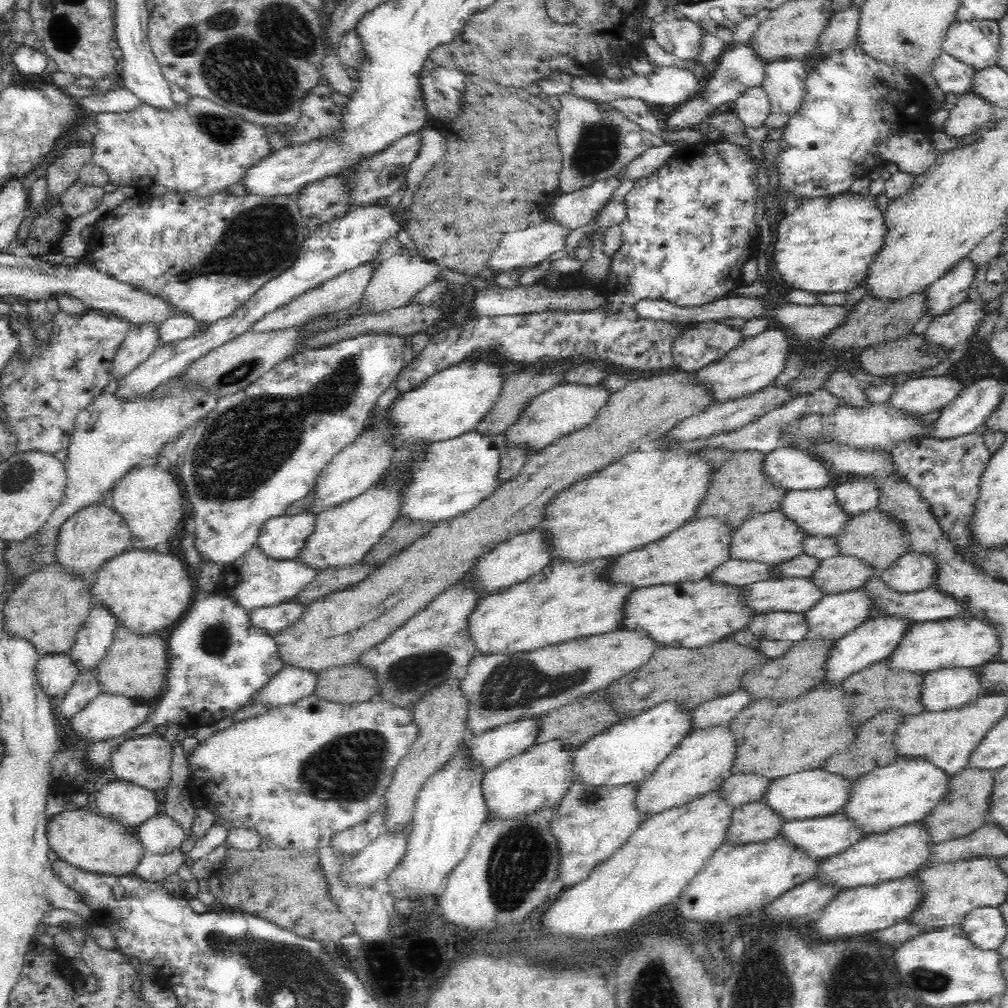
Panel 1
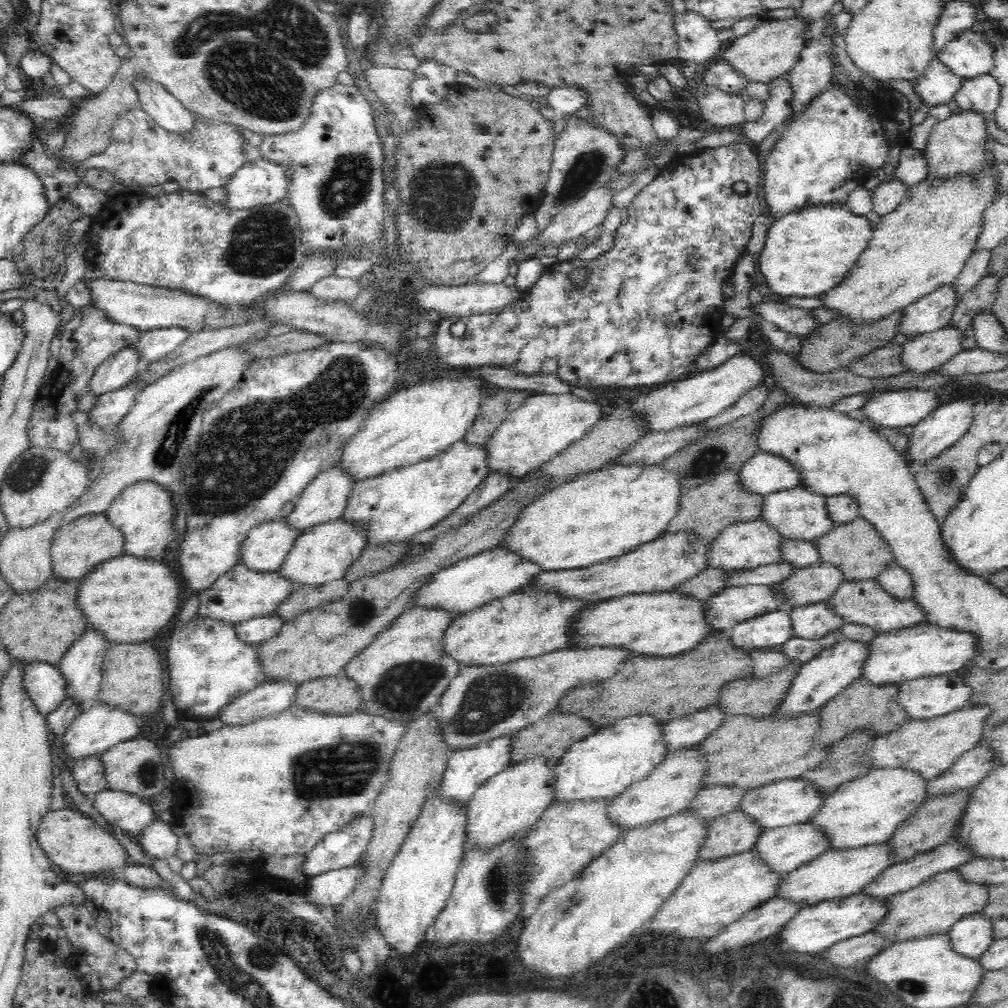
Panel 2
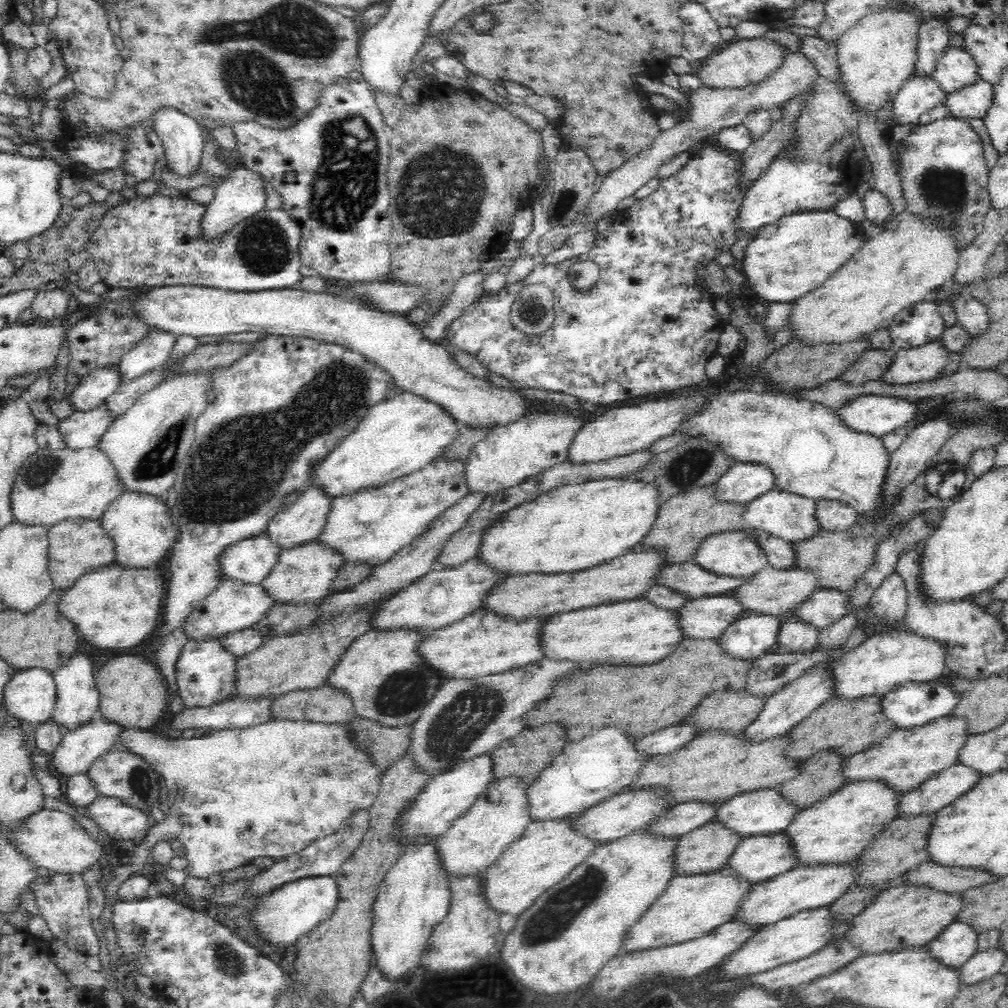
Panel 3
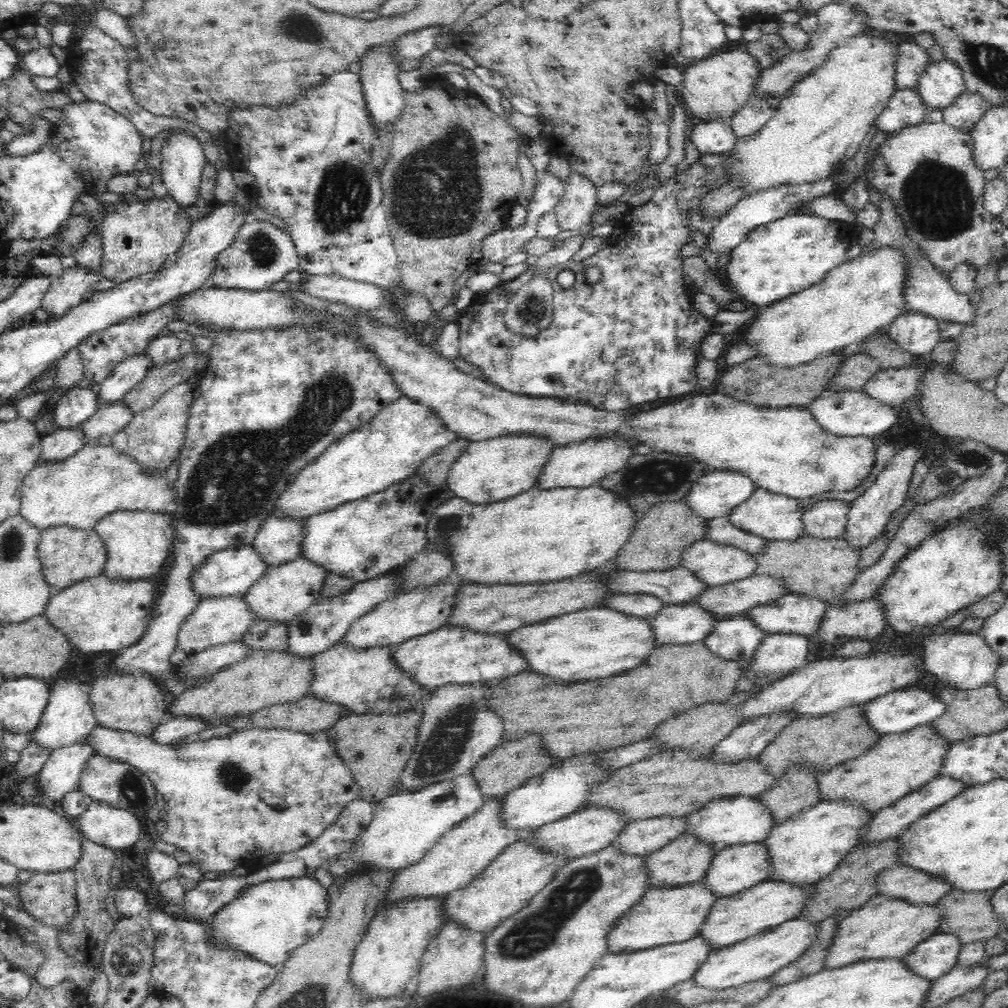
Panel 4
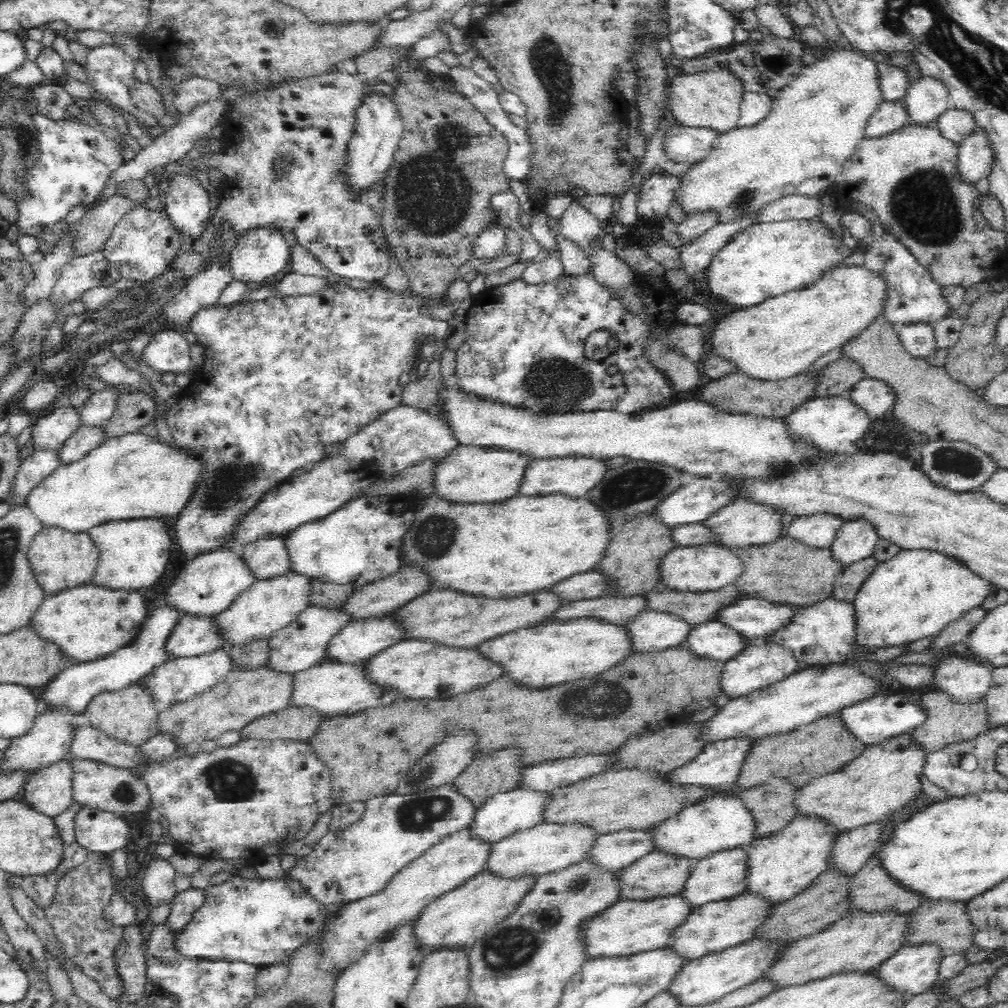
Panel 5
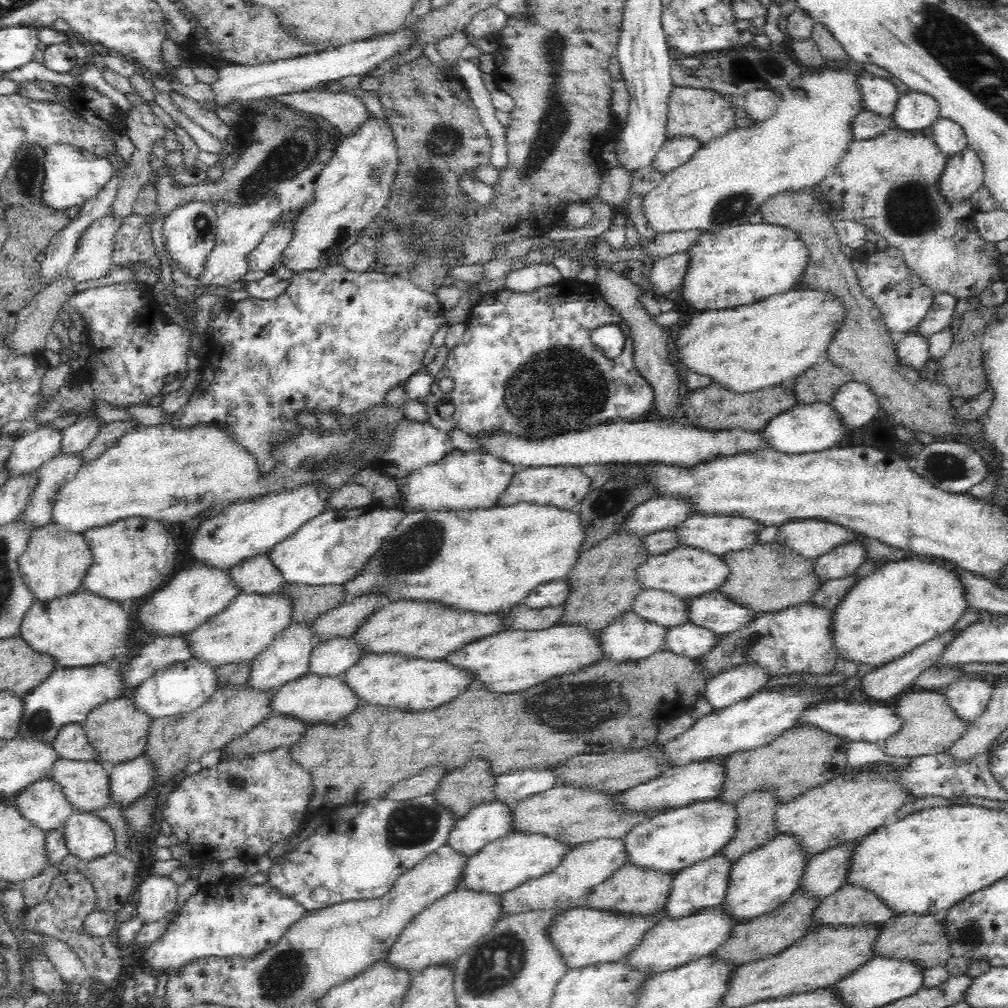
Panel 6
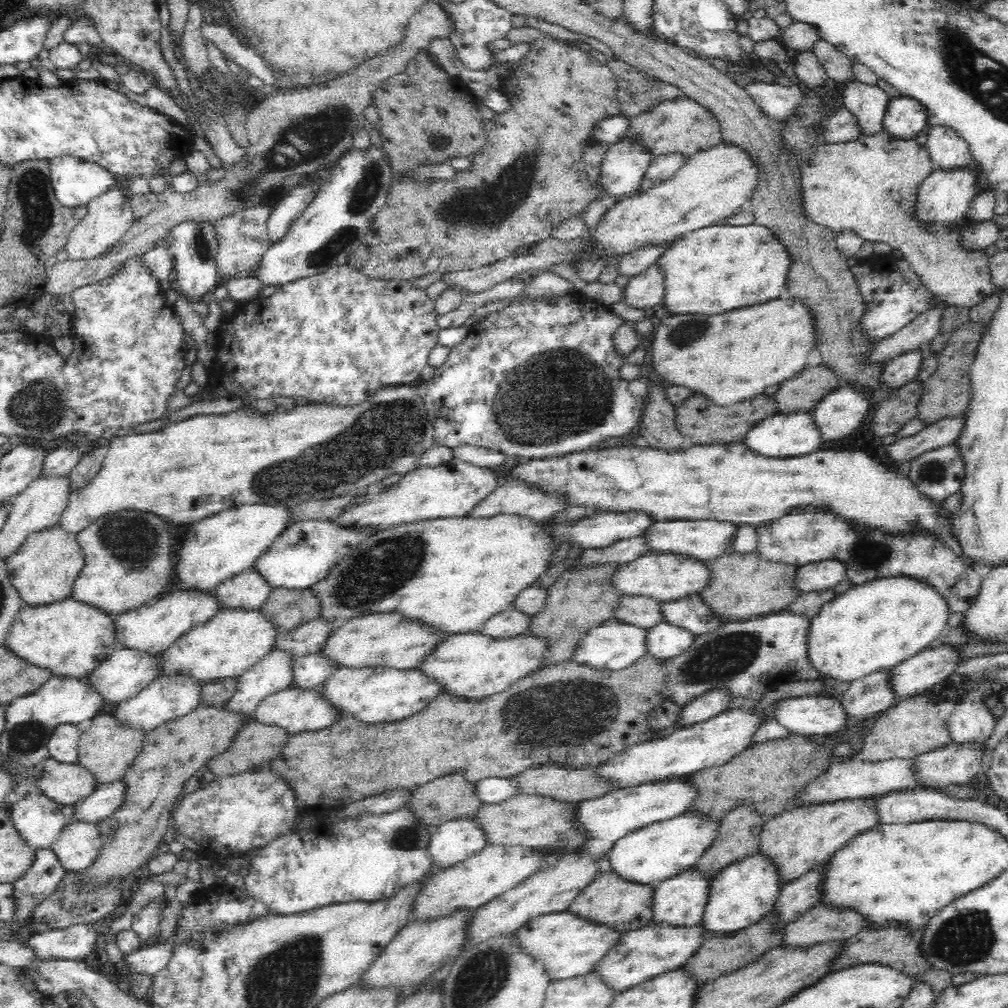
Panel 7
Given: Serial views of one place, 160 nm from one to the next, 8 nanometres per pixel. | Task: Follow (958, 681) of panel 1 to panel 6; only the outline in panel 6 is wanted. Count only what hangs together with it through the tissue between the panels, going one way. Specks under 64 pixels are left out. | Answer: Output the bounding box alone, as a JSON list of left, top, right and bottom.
[799,700,904,745]

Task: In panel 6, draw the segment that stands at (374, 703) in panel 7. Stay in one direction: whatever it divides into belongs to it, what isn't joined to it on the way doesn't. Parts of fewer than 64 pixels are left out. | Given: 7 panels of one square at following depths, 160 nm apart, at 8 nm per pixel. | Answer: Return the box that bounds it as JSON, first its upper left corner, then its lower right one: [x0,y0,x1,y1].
[343,651,476,711]

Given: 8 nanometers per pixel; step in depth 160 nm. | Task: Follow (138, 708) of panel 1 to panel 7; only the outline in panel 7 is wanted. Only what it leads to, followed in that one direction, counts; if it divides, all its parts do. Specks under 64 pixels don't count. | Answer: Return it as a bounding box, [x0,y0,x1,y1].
[7,789,69,850]

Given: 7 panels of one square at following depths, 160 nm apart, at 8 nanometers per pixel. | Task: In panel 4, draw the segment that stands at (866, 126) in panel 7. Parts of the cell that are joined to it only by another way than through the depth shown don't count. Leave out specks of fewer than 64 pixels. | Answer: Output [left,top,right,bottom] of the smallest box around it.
[896,39,930,90]

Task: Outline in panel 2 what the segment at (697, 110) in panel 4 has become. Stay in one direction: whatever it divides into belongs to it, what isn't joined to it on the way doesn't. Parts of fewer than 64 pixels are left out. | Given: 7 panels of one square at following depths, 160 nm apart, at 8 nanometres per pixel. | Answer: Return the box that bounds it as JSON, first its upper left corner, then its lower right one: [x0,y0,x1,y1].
[718,15,812,84]

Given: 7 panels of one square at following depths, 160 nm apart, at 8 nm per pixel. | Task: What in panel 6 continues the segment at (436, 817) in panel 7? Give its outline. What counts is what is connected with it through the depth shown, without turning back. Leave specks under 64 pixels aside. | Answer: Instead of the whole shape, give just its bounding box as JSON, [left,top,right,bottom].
[434,757,496,818]

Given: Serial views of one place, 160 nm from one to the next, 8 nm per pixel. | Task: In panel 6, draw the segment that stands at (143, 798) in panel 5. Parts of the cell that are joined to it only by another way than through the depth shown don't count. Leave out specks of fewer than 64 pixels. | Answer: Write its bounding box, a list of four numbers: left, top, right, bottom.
[48,759,114,812]

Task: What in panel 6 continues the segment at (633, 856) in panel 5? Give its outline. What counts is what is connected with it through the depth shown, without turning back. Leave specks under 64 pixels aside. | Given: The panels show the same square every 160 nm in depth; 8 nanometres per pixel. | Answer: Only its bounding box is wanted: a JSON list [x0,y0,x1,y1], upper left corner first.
[504,838,630,914]

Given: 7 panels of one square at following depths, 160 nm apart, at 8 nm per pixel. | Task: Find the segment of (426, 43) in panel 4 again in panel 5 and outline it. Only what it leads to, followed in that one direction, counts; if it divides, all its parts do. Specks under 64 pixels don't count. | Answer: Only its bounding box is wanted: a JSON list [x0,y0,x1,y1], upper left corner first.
[206,45,412,284]

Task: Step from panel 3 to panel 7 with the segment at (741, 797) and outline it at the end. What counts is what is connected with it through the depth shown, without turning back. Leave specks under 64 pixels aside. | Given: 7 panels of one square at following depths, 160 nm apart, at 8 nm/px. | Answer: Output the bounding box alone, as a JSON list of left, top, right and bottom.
[608,809,720,885]

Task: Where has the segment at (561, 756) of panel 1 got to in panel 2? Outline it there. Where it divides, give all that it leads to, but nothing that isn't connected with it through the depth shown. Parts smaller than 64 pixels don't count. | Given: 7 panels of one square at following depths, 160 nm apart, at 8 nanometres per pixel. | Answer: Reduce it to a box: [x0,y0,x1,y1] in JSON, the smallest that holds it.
[466,755,555,847]

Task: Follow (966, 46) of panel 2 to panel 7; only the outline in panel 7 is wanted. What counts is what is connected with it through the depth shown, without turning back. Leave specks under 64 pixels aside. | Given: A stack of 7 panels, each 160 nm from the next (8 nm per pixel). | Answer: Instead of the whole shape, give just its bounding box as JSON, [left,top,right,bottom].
[884,96,928,139]

